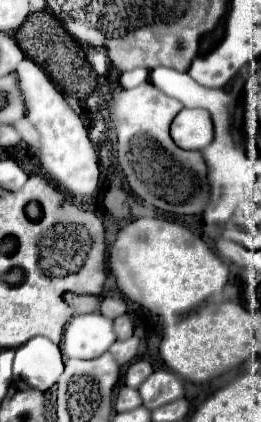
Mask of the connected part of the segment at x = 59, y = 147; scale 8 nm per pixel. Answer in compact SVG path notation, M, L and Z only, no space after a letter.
M22 60L18 70L18 86L24 98L26 106L26 118L32 125L31 135L34 135L34 148L30 148L32 154L39 158L44 172L58 182L58 188L68 190L68 194L76 196L88 196L98 186L98 158L94 152L94 146L88 138L88 130L82 124L80 116L68 106L64 96L56 90L52 80L46 76L46 72L34 64L32 60Z

